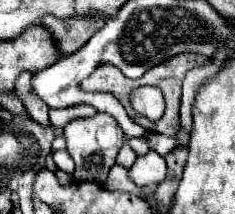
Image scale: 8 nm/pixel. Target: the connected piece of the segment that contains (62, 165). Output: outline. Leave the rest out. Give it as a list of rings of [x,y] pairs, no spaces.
[[[56,151],[56,153],[54,153],[54,163],[56,163],[58,169],[66,171],[68,175],[74,173],[74,161],[72,161],[72,157],[68,155],[68,151]]]

